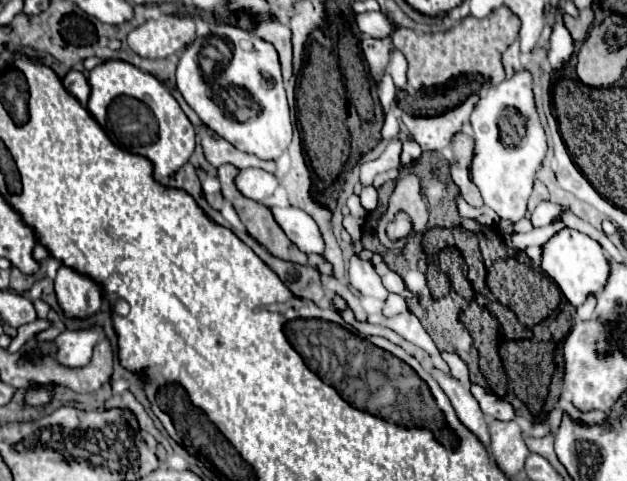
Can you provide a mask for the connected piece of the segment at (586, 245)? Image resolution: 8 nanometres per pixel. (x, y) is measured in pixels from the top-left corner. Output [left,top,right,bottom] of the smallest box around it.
[541,229,611,307]

